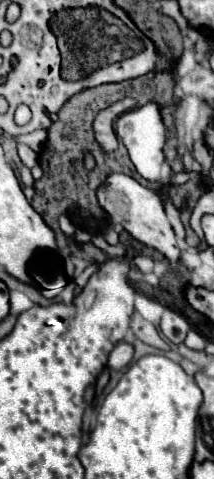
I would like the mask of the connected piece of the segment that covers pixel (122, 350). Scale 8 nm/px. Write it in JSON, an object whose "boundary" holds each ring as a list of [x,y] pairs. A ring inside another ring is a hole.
{"boundary":[[[119,342],[113,352],[109,354],[109,368],[111,370],[121,370],[125,368],[133,358],[133,346],[127,342]]]}

